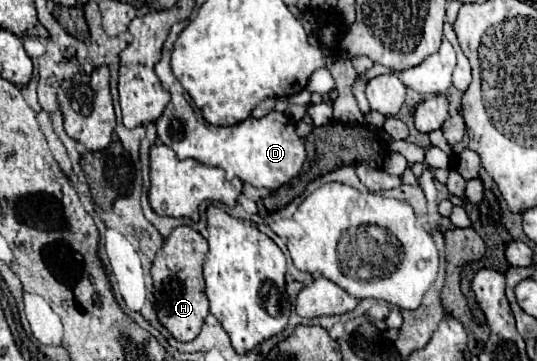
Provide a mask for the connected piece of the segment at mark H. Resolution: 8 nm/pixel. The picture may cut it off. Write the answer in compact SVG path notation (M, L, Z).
M184 225L172 231L172 235L164 241L160 253L156 253L152 265L158 321L172 333L176 341L182 343L198 337L200 327L208 315L208 299L202 277L202 263L206 253L208 253L206 239L198 231Z

